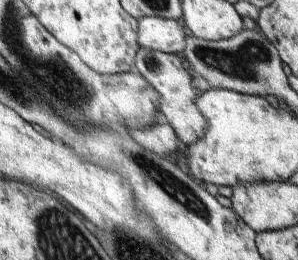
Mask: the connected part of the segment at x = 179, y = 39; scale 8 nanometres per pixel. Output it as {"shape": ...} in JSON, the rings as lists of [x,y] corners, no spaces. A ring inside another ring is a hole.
{"shape":[[[148,16],[139,20],[140,48],[150,48],[167,54],[182,53],[186,47],[187,29],[172,18]]]}

